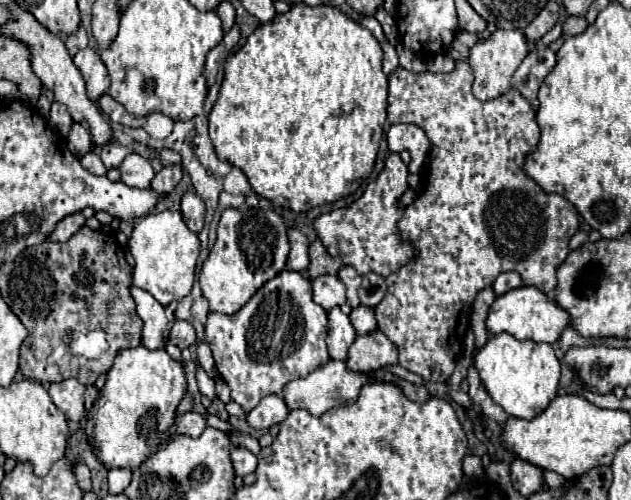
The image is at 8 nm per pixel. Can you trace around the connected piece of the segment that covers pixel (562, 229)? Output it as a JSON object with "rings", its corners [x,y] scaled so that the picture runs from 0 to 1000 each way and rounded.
{"rings":[[[740,118],[734,122],[721,122],[721,138],[712,142],[712,146],[683,146],[683,142],[670,142],[670,146],[655,146],[655,142],[645,142],[639,134],[629,134],[620,150],[616,150],[616,214],[613,214],[613,238],[616,246],[655,246],[661,254],[667,254],[674,262],[674,270],[680,274],[680,286],[683,286],[683,298],[680,298],[680,314],[674,322],[677,330],[677,354],[674,354],[674,366],[664,382],[664,390],[658,394],[658,402],[642,414],[639,422],[639,434],[632,438],[629,446],[629,458],[632,458],[632,470],[635,470],[635,482],[639,486],[648,486],[655,490],[658,498],[658,514],[642,526],[632,542],[620,546],[613,554],[613,586],[607,594],[607,602],[594,614],[594,626],[597,626],[597,646],[601,646],[601,658],[629,690],[632,698],[632,730],[642,734],[645,742],[651,746],[661,746],[680,762],[696,762],[696,766],[705,766],[724,722],[731,718],[734,710],[734,682],[737,682],[737,666],[743,658],[743,630],[737,630],[756,586],[778,574],[781,562],[794,550],[794,546],[803,546],[803,542],[819,542],[829,558],[829,570],[848,570],[851,578],[857,578],[861,586],[867,590],[876,590],[880,574],[883,574],[883,538],[889,530],[889,522],[895,522],[895,514],[902,510],[902,478],[918,462],[918,430],[914,430],[914,418],[908,410],[902,410],[902,402],[889,390],[870,390],[864,386],[842,354],[835,354],[826,338],[829,330],[829,318],[835,306],[842,306],[851,290],[851,278],[854,278],[854,254],[848,246],[848,222],[845,214],[838,210],[838,202],[832,194],[826,194],[826,186],[819,186],[819,178],[807,178],[803,186],[778,198],[778,202],[759,202],[753,198],[753,190],[746,186],[746,170],[750,170],[750,138],[743,130]]]}

